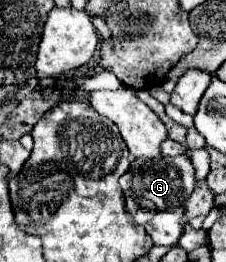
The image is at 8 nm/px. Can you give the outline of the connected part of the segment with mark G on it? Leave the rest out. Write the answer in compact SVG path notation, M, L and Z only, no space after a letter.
M159 155L155 159L133 159L127 173L121 175L119 185L123 189L127 211L133 215L133 221L147 231L155 245L173 245L181 235L181 201L185 201L195 189L195 169L189 157Z

